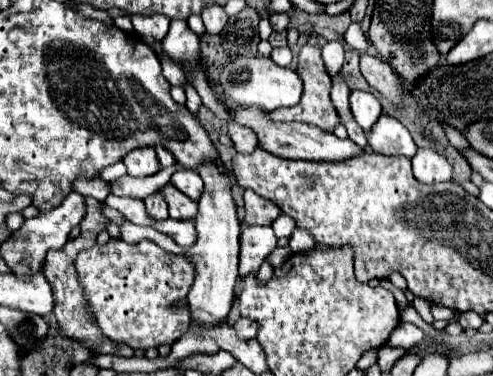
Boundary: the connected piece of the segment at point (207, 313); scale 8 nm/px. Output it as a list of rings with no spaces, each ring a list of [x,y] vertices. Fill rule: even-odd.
[[[211,162],[199,164],[197,172],[205,182],[205,190],[201,194],[199,212],[195,216],[197,240],[191,248],[173,246],[171,238],[165,236],[163,232],[159,232],[155,228],[149,228],[149,226],[137,226],[137,224],[131,224],[131,222],[125,222],[121,226],[121,234],[123,234],[123,240],[129,242],[129,244],[147,238],[147,240],[153,240],[155,244],[159,244],[165,252],[173,252],[173,254],[189,258],[189,262],[193,262],[193,266],[195,266],[195,282],[193,282],[191,290],[189,290],[189,296],[187,296],[191,318],[199,326],[213,326],[213,324],[227,318],[227,314],[231,310],[231,304],[233,304],[235,282],[239,278],[237,276],[237,264],[239,264],[241,226],[239,226],[237,208],[235,208],[233,194],[231,194],[229,176],[225,172],[221,172],[221,168],[217,164],[211,164]]]

